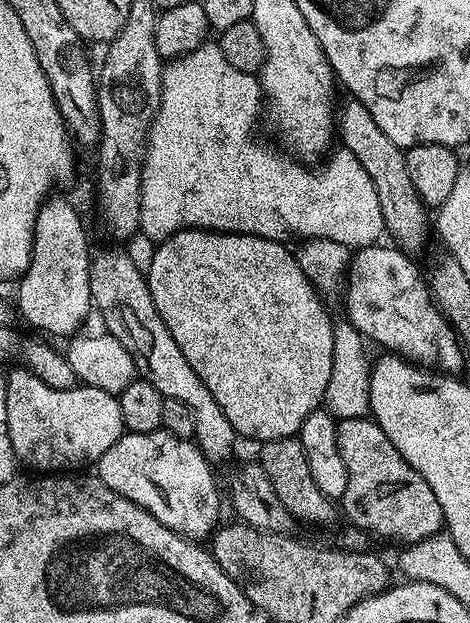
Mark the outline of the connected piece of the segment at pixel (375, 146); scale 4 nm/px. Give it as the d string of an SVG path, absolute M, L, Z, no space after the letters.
M349 97L348 102L338 106L338 138L343 149L354 152L358 164L374 180L374 189L378 192L378 204L382 204L385 231L392 234L391 241L405 252L420 250L428 242L430 234L430 210L418 196L418 188L414 188L414 180L410 180L410 171L406 169L404 150L382 128L374 116L356 98Z

